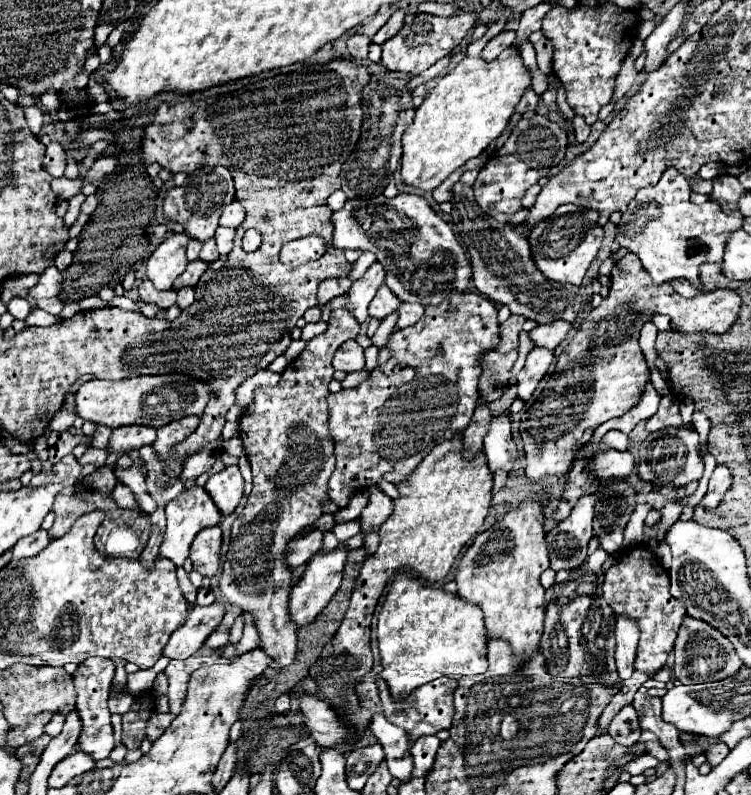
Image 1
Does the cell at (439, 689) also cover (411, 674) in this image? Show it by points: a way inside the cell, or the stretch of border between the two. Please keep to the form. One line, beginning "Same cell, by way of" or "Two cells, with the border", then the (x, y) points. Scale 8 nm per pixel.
Two cells, with the border (380, 675), (387, 682), (392, 698), (395, 701), (402, 701), (408, 698), (413, 691), (442, 676), (454, 676), (458, 680)

